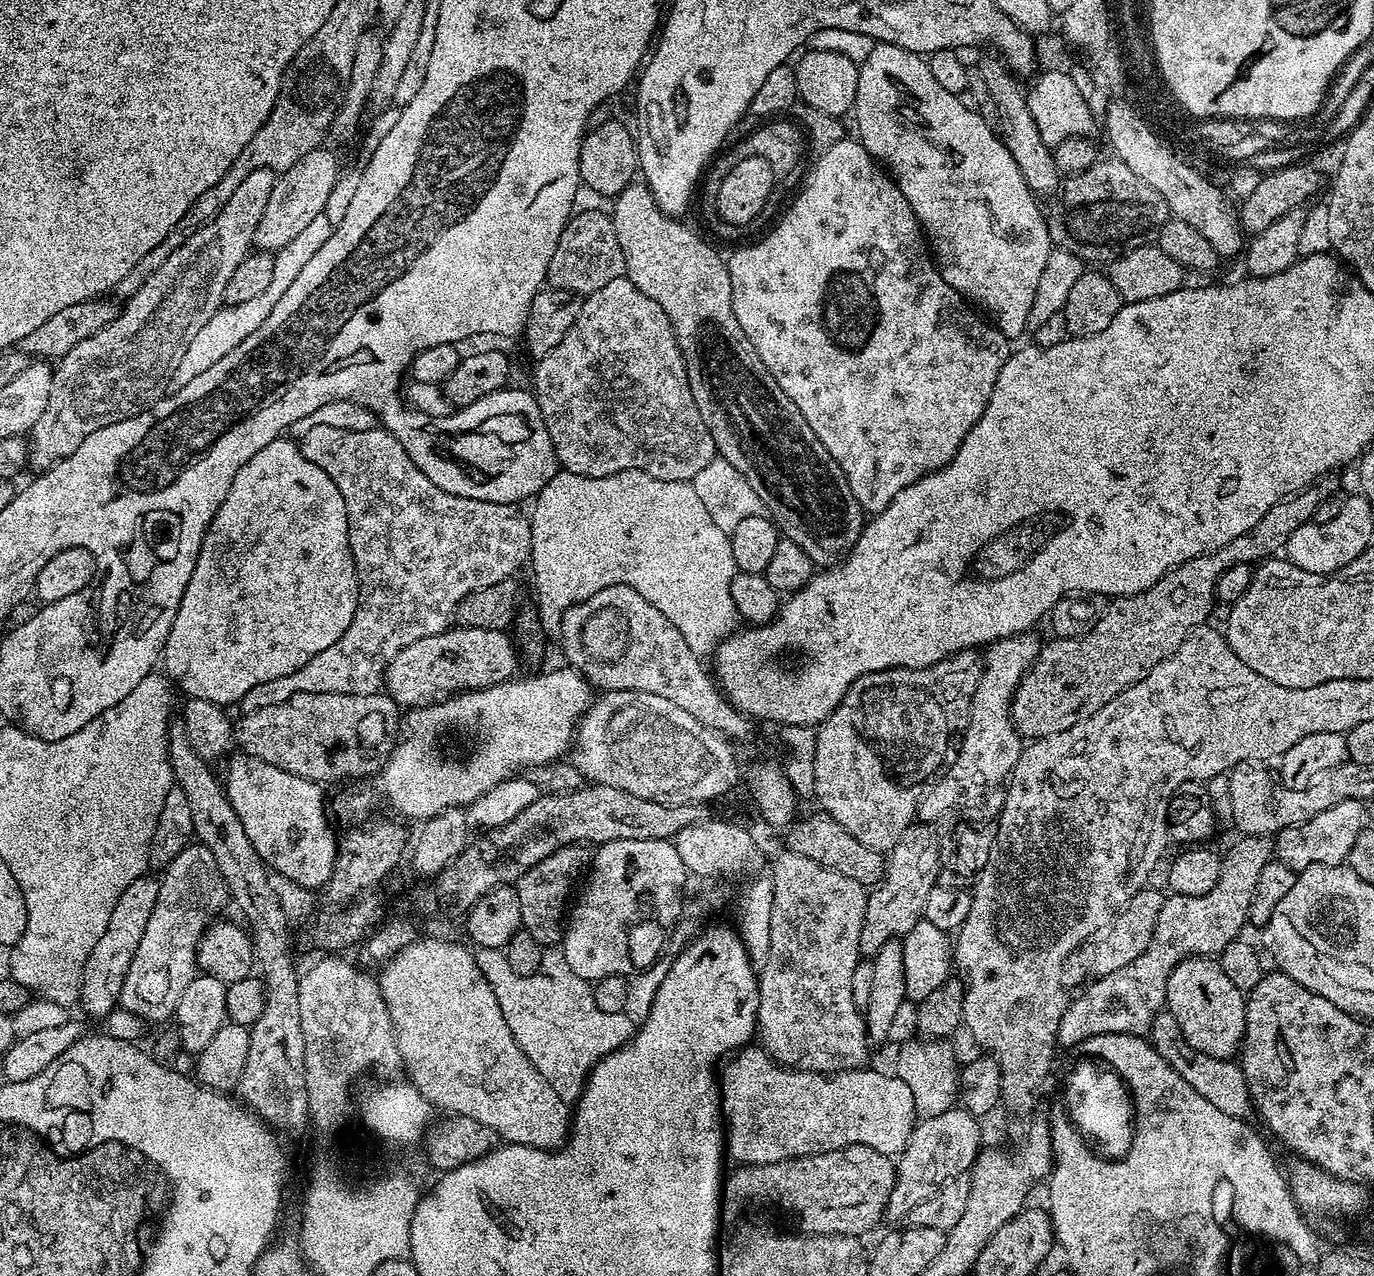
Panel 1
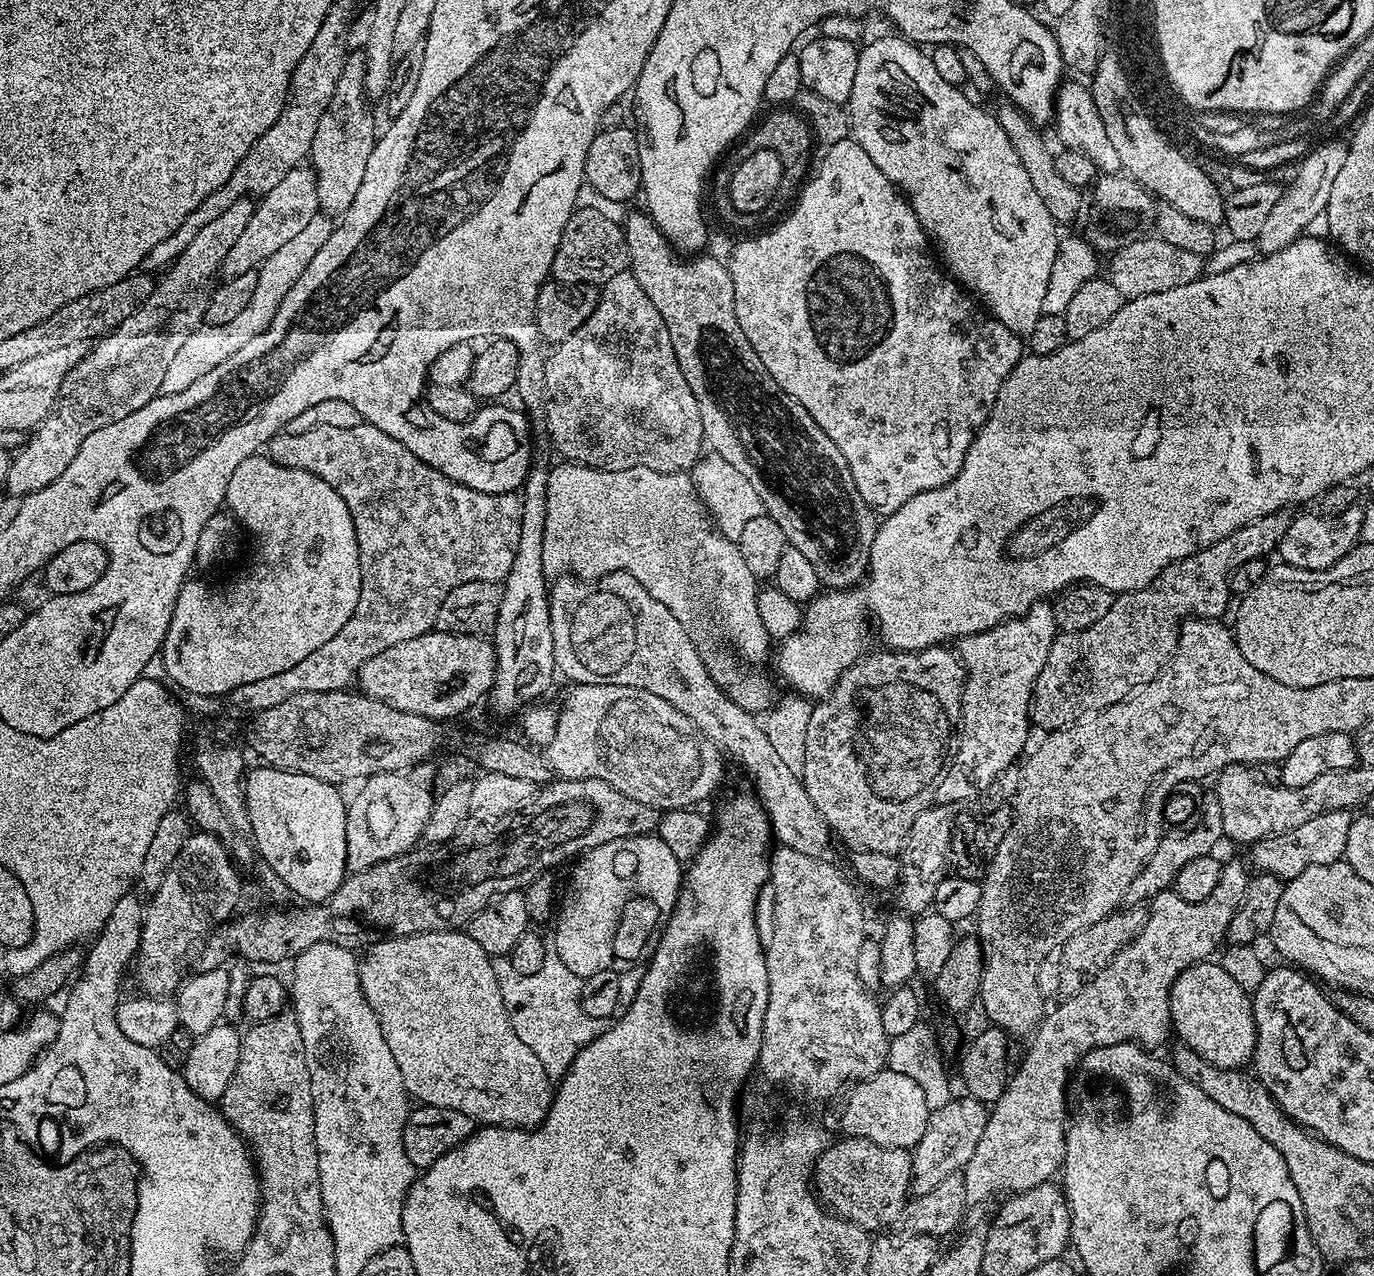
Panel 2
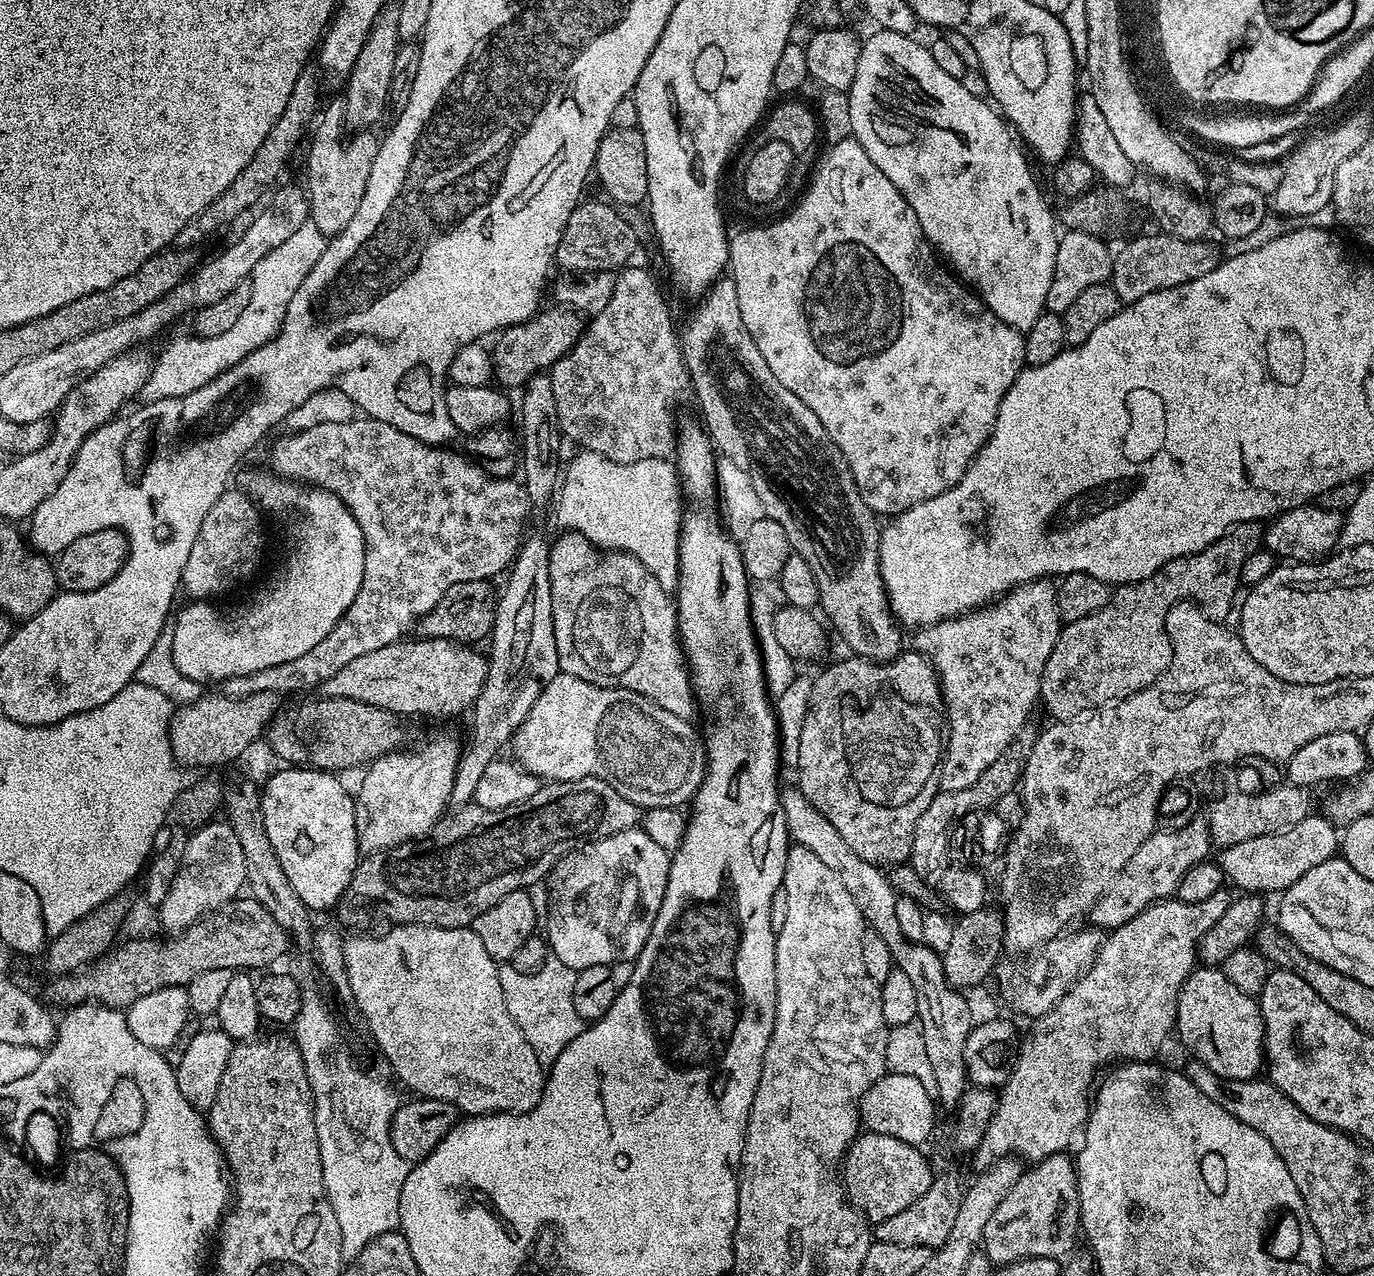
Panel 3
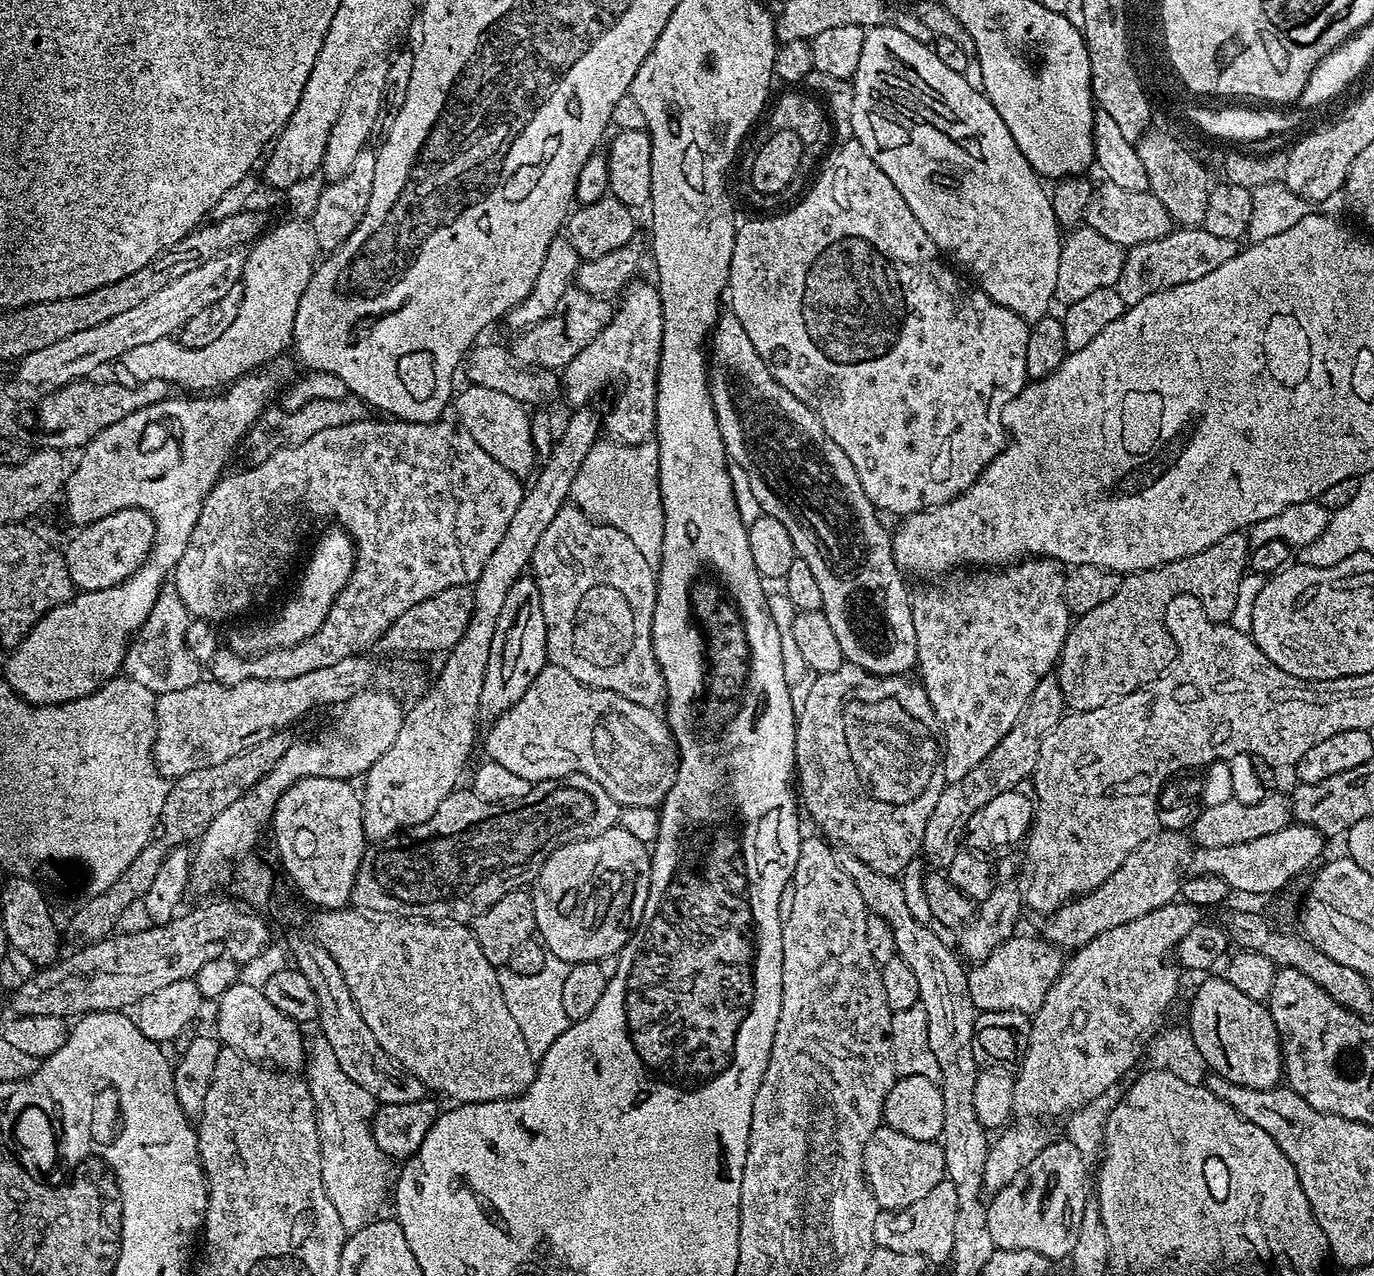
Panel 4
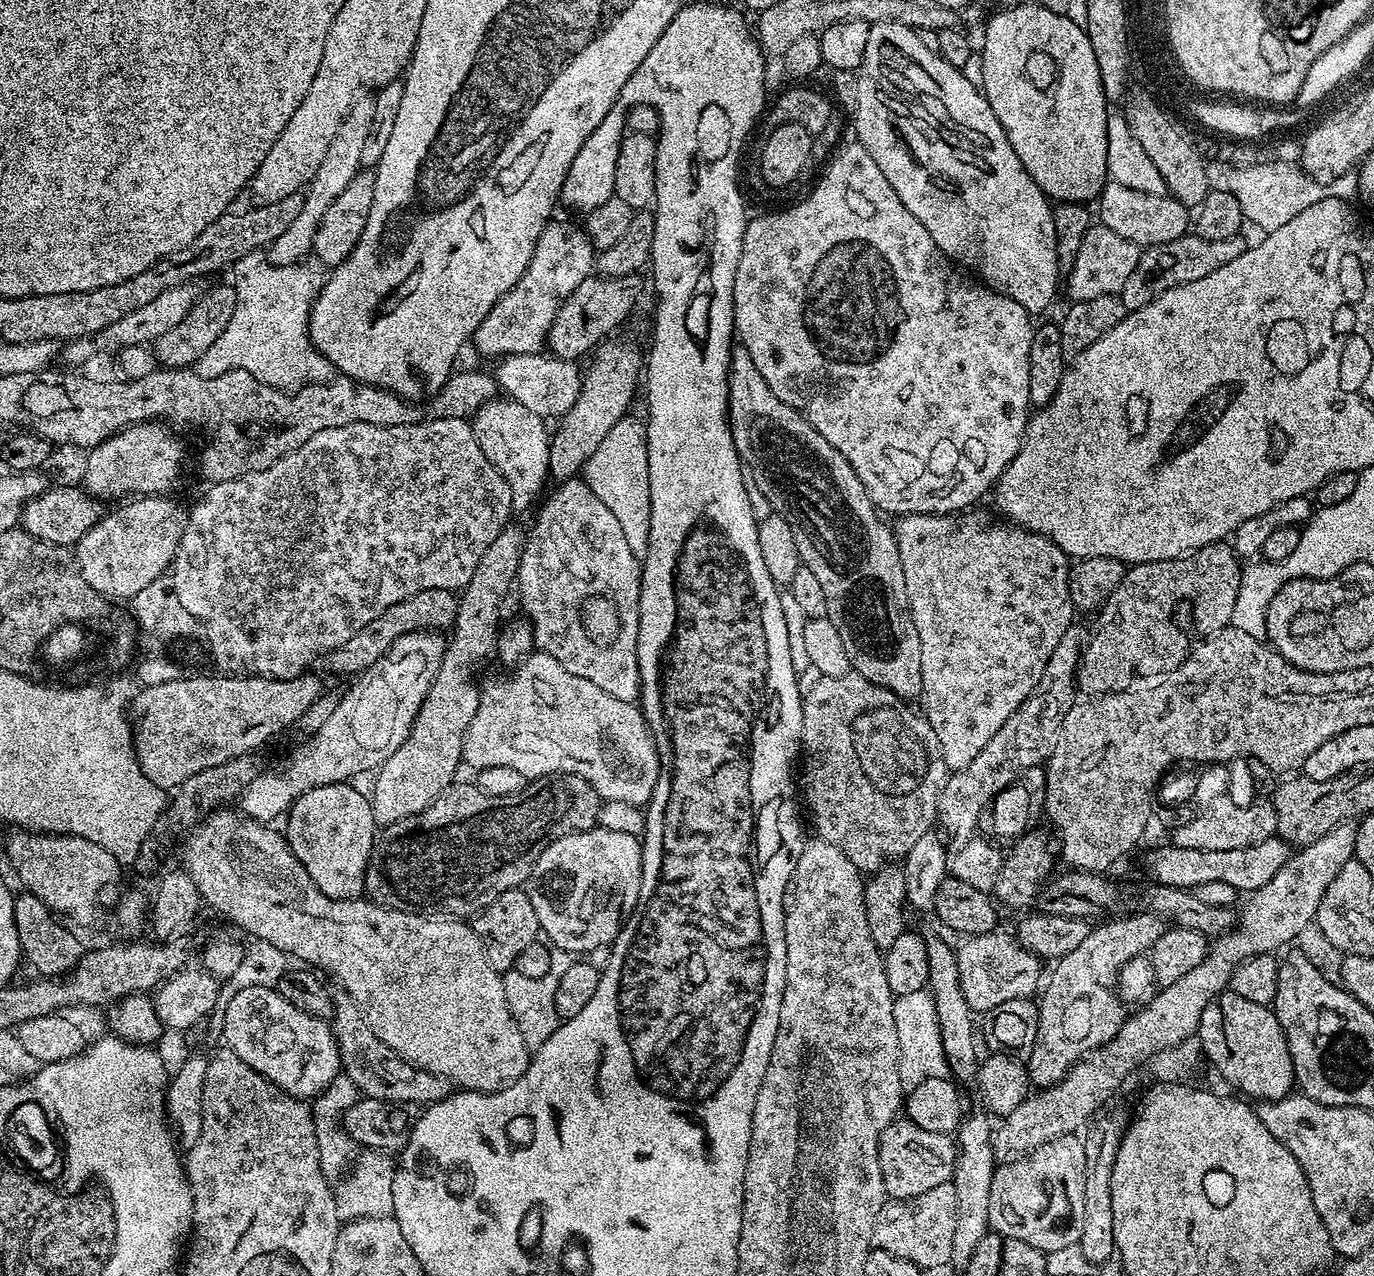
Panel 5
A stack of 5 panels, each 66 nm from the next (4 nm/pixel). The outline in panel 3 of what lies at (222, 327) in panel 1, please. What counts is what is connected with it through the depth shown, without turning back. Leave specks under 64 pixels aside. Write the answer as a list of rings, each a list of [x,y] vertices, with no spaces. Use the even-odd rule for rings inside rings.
[[[310,218],[302,226],[298,226],[298,230],[290,234],[290,238],[274,246],[274,250],[270,250],[258,262],[258,266],[254,266],[250,277],[250,298],[246,302],[246,310],[238,314],[238,322],[210,336],[189,334],[170,341],[161,350],[160,357],[153,364],[151,361],[148,380],[142,393],[143,399],[151,402],[194,394],[194,390],[206,386],[206,382],[218,378],[218,374],[242,362],[242,358],[246,358],[246,354],[250,354],[253,348],[274,339],[284,321],[286,306],[290,306],[290,298],[294,298],[294,290],[298,290],[306,274],[314,270],[314,262],[322,258],[328,242],[329,237],[324,236]]]

